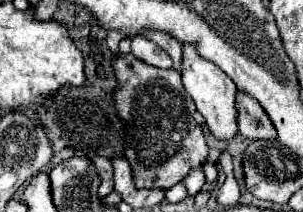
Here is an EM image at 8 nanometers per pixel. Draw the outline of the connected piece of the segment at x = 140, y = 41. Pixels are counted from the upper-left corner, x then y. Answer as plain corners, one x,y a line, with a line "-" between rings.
144,36
132,38
132,54
136,58
140,58
142,62
150,64
150,66
156,66
156,68
172,68
170,56
160,46
156,46
152,40
148,40

